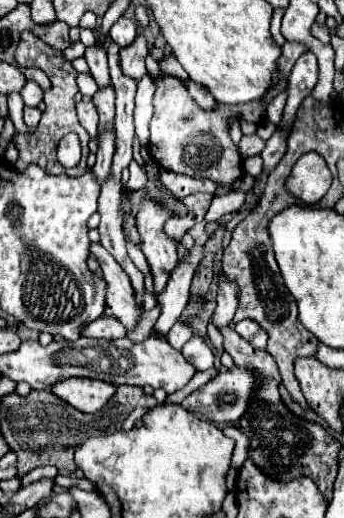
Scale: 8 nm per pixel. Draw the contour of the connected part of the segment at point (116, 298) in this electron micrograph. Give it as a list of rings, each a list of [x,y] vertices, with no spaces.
[[[90,243],[90,255],[98,259],[98,265],[102,269],[102,279],[108,287],[104,315],[120,319],[126,329],[134,329],[142,309],[134,305],[134,297],[132,297],[134,291],[130,287],[128,275],[100,243]]]

